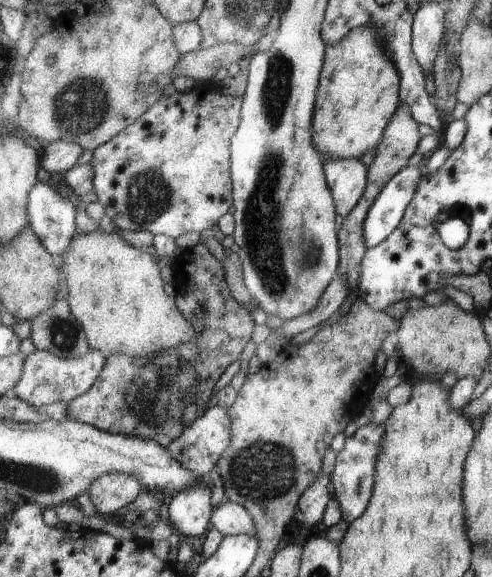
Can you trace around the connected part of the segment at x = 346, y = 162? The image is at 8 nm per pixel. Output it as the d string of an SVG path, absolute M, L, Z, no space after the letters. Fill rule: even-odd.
M325 157L324 169L329 189L336 199L336 210L347 219L364 198L369 185L368 168L359 159L339 159Z

